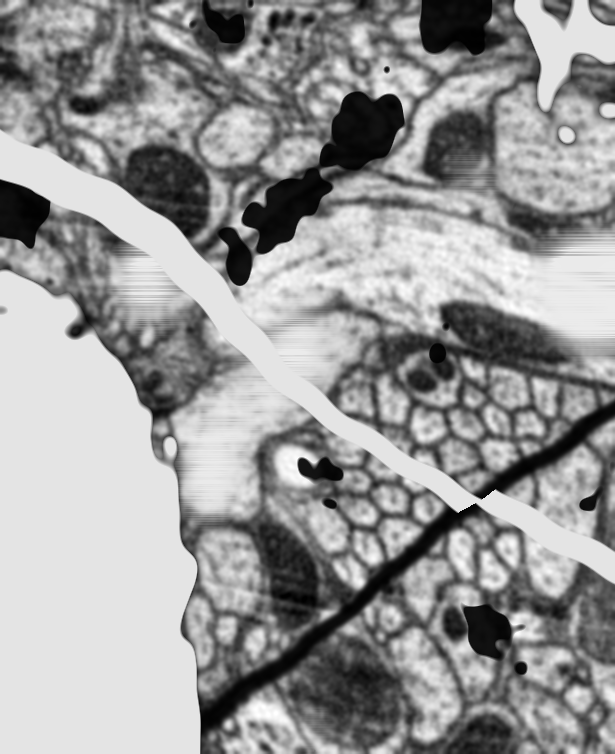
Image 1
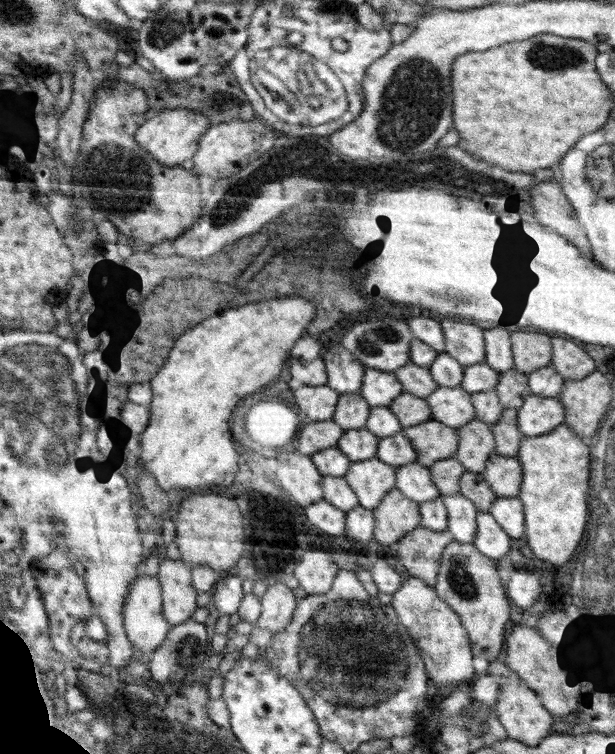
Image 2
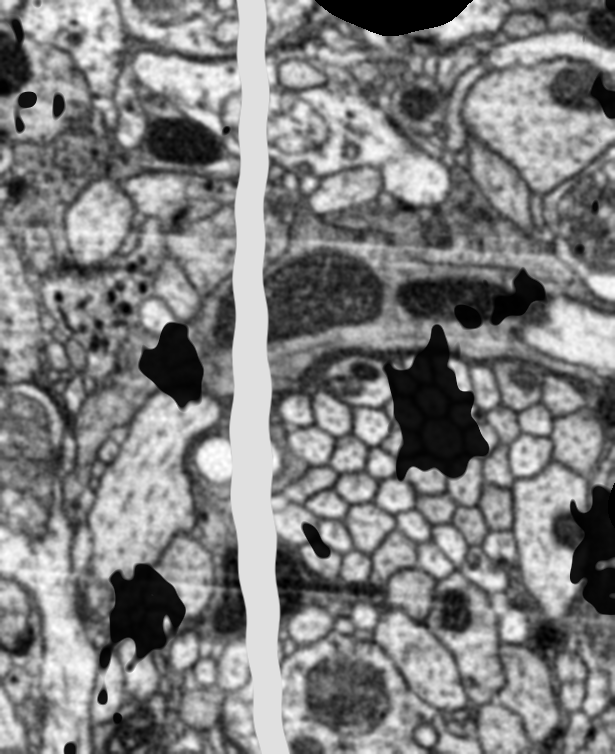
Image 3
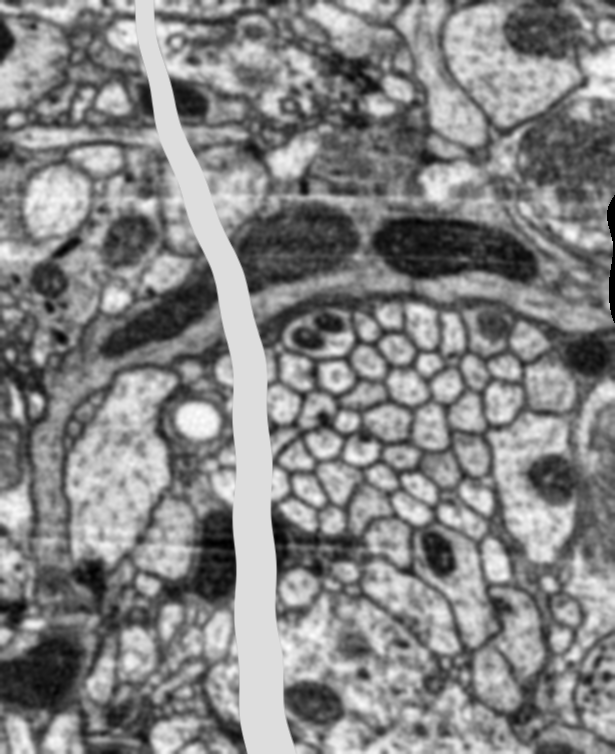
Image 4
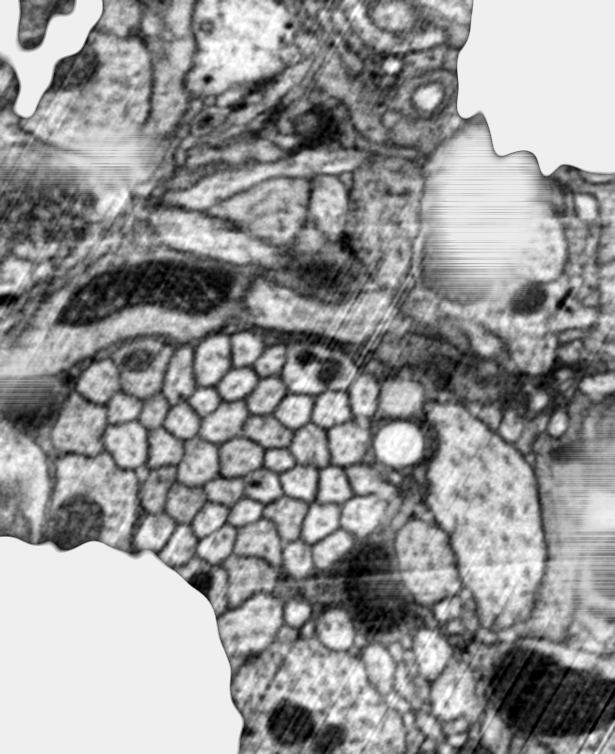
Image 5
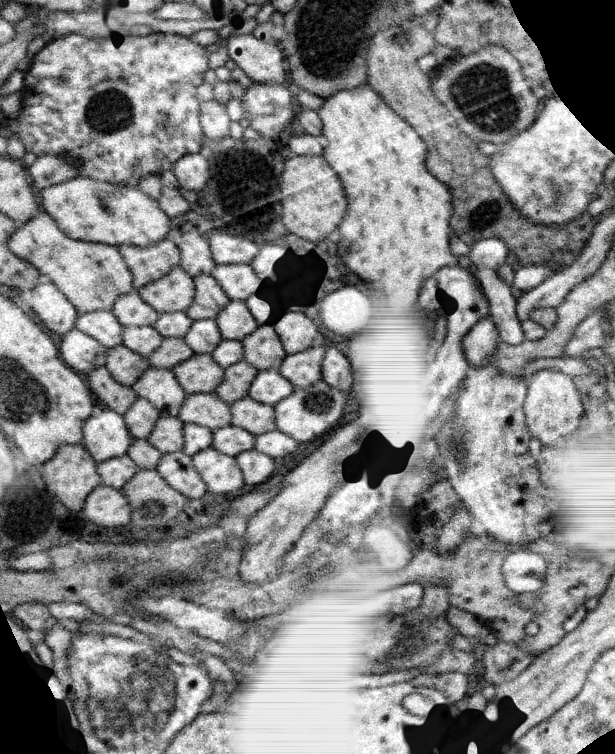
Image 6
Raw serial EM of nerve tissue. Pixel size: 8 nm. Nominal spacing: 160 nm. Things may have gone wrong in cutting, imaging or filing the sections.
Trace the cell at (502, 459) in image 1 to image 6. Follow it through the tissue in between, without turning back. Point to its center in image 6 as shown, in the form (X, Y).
(206, 410)

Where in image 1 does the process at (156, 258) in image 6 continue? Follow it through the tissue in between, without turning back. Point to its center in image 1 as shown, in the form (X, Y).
(422, 580)

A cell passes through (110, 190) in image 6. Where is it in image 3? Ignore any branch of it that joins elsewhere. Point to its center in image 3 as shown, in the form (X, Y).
(431, 671)

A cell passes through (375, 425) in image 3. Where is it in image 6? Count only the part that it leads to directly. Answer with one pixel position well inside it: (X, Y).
(269, 387)

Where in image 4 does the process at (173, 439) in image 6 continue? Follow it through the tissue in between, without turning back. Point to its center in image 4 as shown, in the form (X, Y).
(446, 388)

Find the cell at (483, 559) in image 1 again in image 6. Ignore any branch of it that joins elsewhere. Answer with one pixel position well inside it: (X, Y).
(103, 326)

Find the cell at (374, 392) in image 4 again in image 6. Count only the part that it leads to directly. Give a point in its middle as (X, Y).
(234, 386)

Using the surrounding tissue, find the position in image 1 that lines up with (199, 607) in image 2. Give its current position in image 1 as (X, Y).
(222, 665)

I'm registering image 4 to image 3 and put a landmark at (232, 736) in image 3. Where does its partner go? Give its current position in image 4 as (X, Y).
(220, 695)

